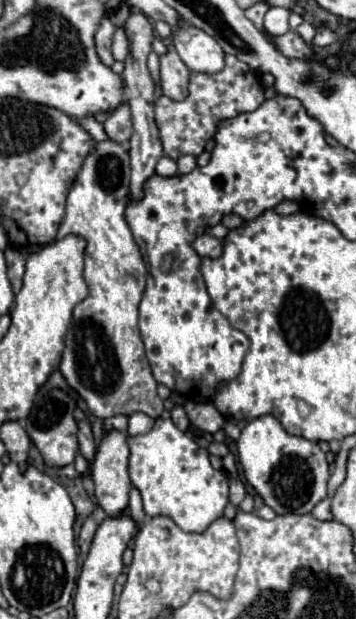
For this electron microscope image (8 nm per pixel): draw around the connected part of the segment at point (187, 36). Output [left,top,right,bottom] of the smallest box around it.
[172,23,224,73]

